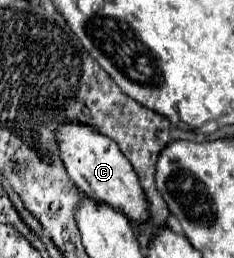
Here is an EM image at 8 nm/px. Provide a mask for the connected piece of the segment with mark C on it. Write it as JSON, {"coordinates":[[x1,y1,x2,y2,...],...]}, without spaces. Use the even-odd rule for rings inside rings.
{"coordinates":[[61,121,61,125,55,131,55,139,61,151,61,161,71,177,71,181,81,189,91,193,89,197,107,201,109,205,121,209,131,221,145,221,147,219,147,199,139,185,139,179,131,167,131,163,125,159,121,149,115,141,111,141,107,135,99,133,87,123,81,121]]}

